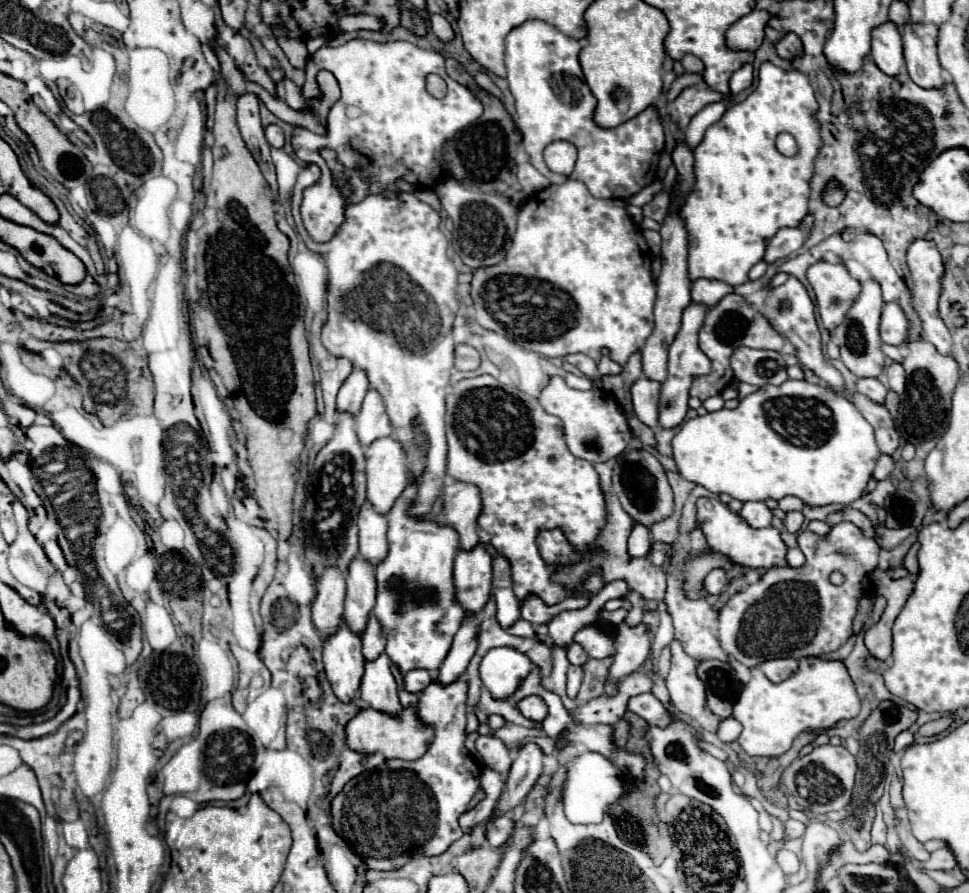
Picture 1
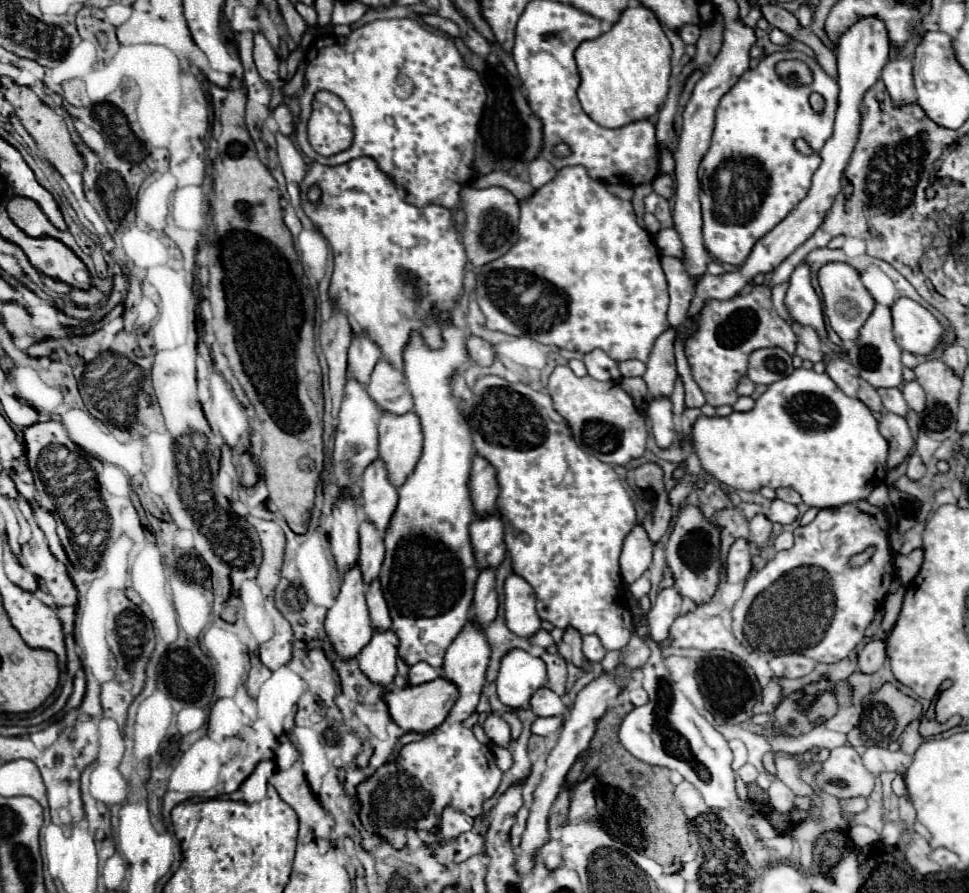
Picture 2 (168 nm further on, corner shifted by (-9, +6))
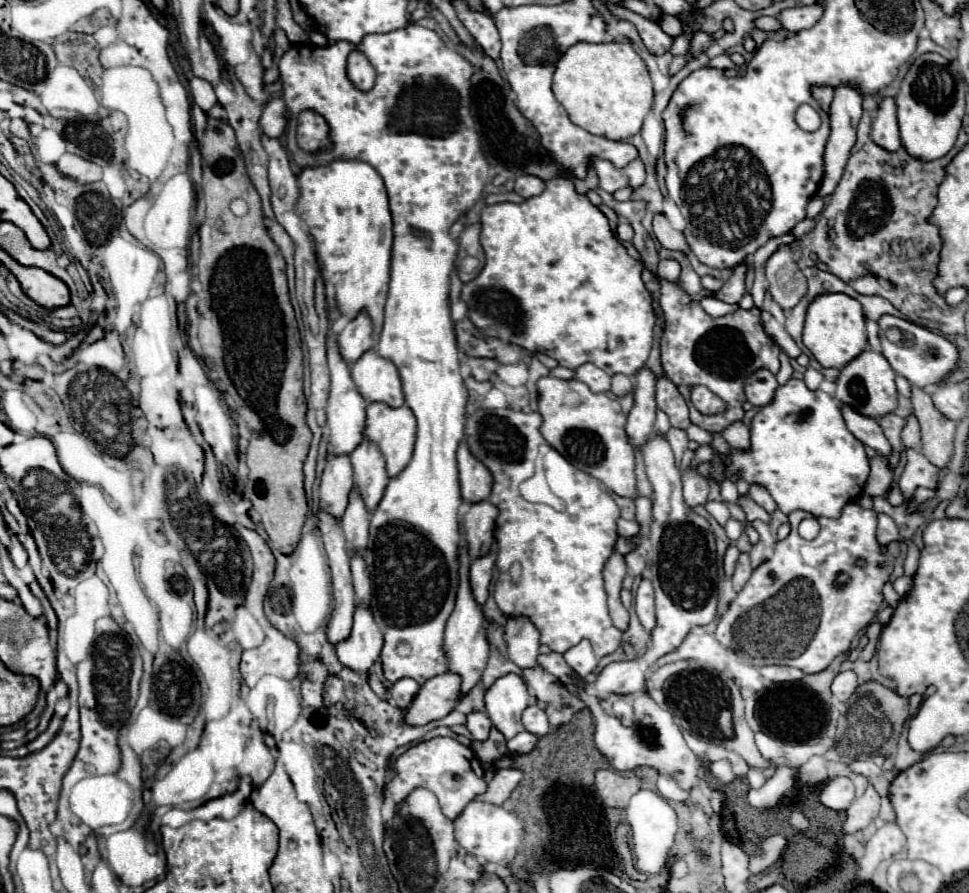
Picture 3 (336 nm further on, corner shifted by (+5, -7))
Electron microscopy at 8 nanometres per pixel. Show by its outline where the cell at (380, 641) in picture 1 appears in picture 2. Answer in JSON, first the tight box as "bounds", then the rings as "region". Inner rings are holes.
{"bounds":[367,580,391,630],"region":[[[373,580],[371,584],[367,584],[367,606],[369,606],[373,628],[375,630],[389,630],[391,618],[389,618],[389,610],[387,610],[379,580]]]}

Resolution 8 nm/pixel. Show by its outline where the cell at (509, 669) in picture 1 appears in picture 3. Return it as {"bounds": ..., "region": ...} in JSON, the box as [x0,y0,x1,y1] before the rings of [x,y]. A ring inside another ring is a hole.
{"bounds":[485,673,529,737],"region":[[[517,673],[499,677],[485,693],[485,711],[493,725],[507,737],[515,737],[523,731],[521,713],[529,705],[527,685]]]}

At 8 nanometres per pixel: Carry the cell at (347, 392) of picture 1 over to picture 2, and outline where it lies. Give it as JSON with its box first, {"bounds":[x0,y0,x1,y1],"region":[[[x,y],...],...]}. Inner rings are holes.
{"bounds":[347,332,381,384],"region":[[[355,332],[349,348],[349,366],[347,366],[349,376],[363,384],[369,382],[369,376],[379,358],[381,358],[379,346],[365,332]]]}

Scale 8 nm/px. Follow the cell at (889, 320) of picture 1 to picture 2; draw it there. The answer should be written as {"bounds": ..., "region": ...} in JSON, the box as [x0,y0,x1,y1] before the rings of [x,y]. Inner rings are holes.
{"bounds":[891,298,943,356],"region":[[[899,298],[891,306],[893,334],[901,350],[929,356],[943,338],[943,326],[939,320],[911,298]]]}

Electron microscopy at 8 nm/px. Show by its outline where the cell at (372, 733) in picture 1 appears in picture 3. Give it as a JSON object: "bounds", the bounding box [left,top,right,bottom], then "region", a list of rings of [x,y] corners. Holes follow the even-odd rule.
{"bounds":[405,673,461,727],"region":[[[443,673],[423,683],[411,705],[405,709],[405,723],[419,727],[449,715],[459,703],[459,685],[461,679],[455,673]]]}

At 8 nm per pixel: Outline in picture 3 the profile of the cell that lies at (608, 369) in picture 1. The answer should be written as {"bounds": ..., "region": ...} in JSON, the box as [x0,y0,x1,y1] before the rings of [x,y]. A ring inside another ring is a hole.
{"bounds":[611,375,633,397],"region":[[[613,375],[611,377],[611,393],[621,397],[621,395],[627,395],[633,391],[633,383],[627,375]]]}

